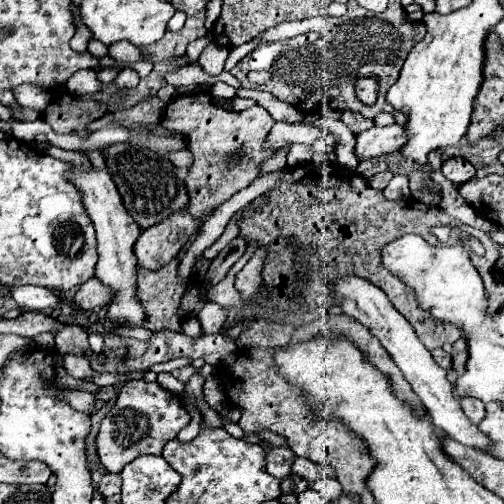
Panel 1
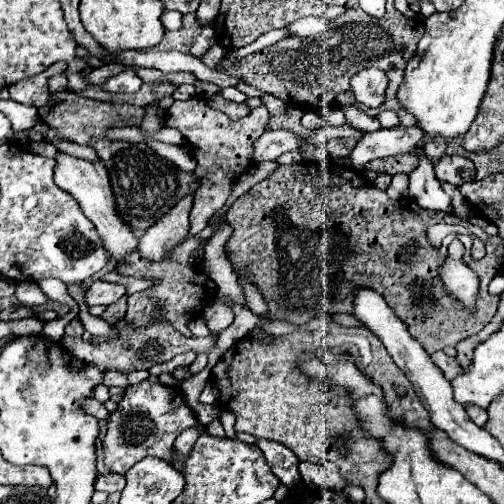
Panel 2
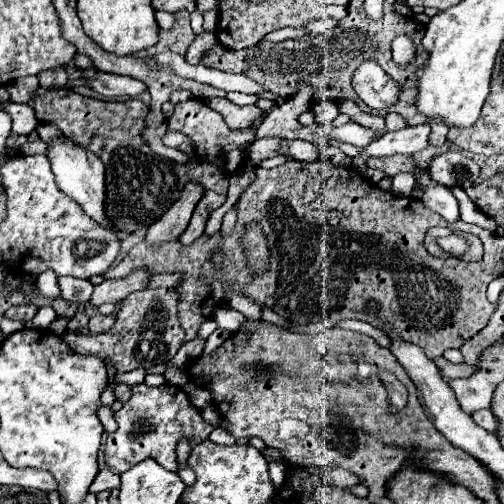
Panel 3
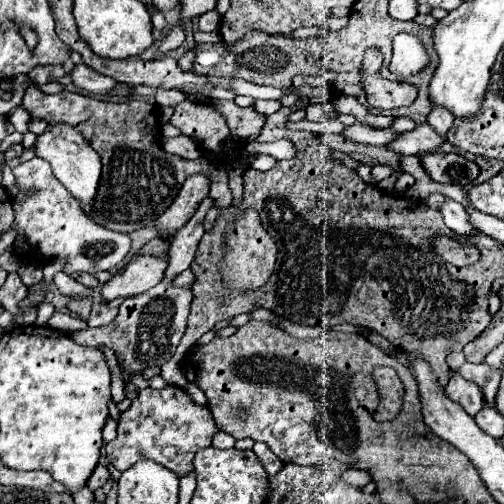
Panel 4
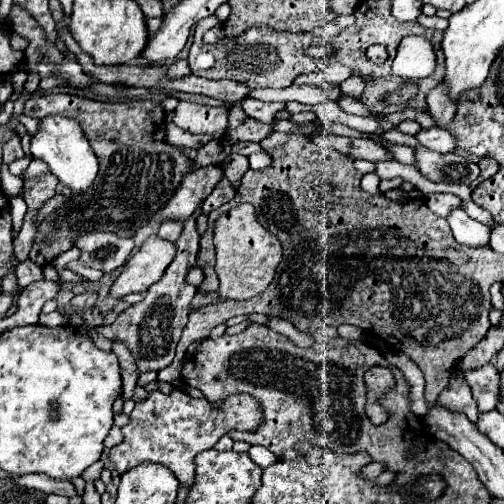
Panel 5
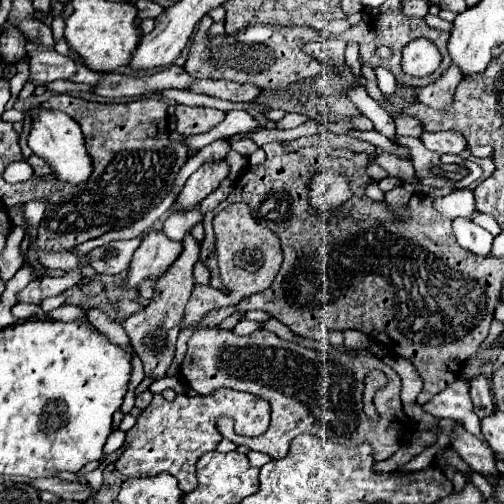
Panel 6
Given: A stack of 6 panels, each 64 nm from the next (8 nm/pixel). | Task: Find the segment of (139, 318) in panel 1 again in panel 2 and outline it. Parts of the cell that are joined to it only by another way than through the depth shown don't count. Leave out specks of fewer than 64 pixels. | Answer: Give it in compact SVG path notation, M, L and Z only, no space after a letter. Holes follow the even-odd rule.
M58 152L58 156L56 156L56 168L54 168L54 180L56 180L56 184L60 188L64 188L66 192L70 192L70 196L80 204L82 212L86 214L86 218L90 218L94 222L94 226L100 232L100 238L104 240L104 246L110 252L112 260L116 260L118 264L122 264L124 256L130 254L138 246L138 240L134 238L130 226L126 226L116 216L112 188L110 188L110 180L108 180L104 164L100 160L98 162L88 162L88 160L82 160L82 158Z

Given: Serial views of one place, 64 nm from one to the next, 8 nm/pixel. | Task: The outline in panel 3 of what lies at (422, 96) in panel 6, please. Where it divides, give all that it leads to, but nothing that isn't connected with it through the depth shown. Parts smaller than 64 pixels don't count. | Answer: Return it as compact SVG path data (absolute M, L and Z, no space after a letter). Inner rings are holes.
M436 120L436 124L430 124L432 126L432 140L430 144L440 148L444 142L446 142L446 134L448 134L448 124L440 124L440 120Z

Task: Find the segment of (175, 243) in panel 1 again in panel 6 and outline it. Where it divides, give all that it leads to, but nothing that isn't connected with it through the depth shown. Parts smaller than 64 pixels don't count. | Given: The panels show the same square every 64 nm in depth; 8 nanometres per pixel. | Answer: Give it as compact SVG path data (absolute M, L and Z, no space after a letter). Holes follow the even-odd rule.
M226 160L218 162L204 162L184 184L184 188L178 194L178 200L174 202L176 210L190 210L196 208L212 190L218 188L218 184L228 176L230 166Z

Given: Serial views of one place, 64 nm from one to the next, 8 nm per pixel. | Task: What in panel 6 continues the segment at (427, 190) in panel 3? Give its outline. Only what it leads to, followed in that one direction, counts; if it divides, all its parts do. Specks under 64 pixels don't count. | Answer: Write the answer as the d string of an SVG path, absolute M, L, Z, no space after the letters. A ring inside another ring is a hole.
M456 218L454 220L454 234L458 238L458 244L466 250L472 250L476 256L492 256L492 240L494 236L474 224L472 220L466 218Z

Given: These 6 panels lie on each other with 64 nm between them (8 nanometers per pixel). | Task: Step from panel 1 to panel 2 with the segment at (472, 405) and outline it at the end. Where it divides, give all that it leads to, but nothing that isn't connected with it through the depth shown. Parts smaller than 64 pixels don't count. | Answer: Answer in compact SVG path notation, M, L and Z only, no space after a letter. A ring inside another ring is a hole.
M468 406L466 414L470 416L470 420L478 426L484 426L488 422L488 412L484 408L476 408L476 406Z

